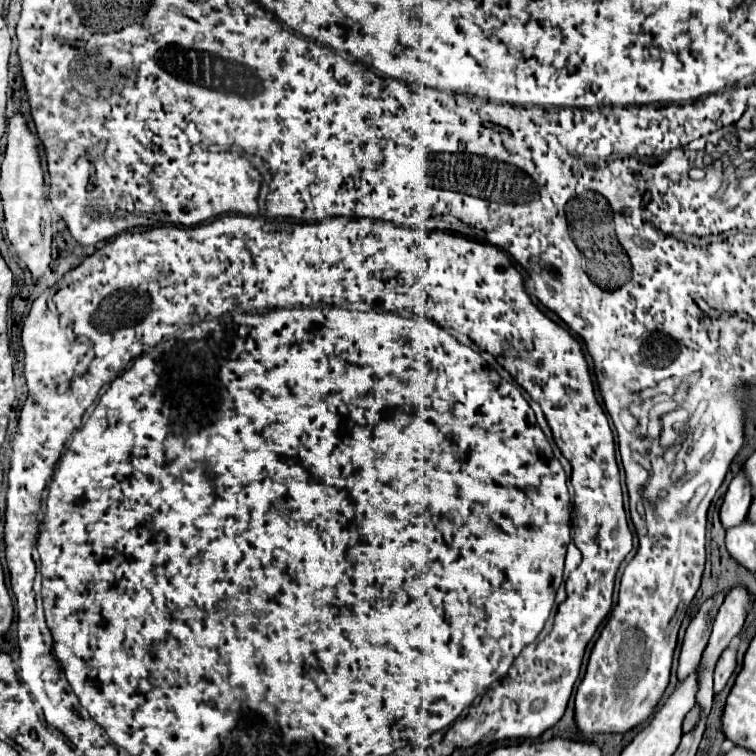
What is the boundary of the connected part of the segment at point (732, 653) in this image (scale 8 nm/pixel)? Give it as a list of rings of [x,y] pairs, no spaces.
[[[731,642],[723,650],[723,654],[717,662],[717,668],[715,668],[715,692],[721,692],[725,688],[725,684],[729,680],[729,676],[733,674],[735,666],[737,666],[737,642]]]

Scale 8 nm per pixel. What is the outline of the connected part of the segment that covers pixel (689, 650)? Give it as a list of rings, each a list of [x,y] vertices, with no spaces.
[[[713,596],[709,598],[697,612],[697,616],[691,620],[691,624],[687,626],[685,632],[685,640],[681,646],[681,654],[679,654],[679,666],[677,666],[677,678],[679,682],[683,682],[691,672],[695,672],[695,668],[701,662],[701,654],[707,646],[709,634],[711,634],[711,624],[717,616],[717,610],[723,602],[723,596]]]

